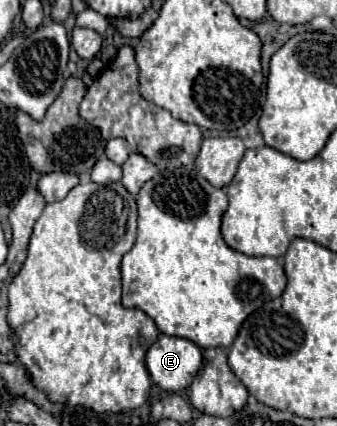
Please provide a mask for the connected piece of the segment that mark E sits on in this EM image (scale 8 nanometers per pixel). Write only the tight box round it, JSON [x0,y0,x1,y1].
[147,335,203,391]

